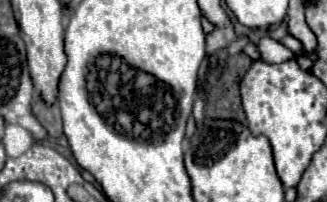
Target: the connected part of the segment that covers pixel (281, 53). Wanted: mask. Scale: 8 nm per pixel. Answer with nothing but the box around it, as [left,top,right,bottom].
[258,35,294,63]

